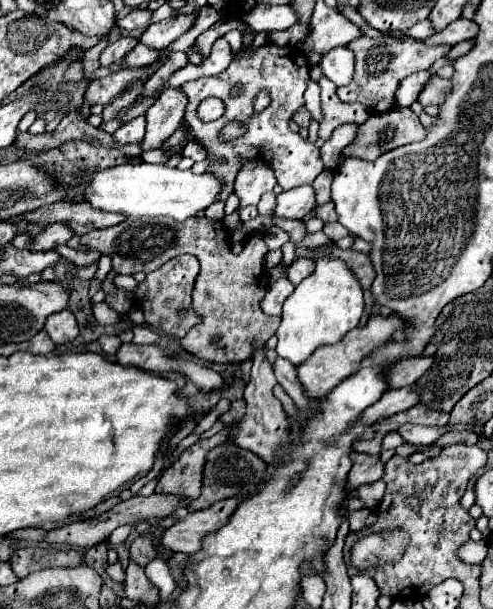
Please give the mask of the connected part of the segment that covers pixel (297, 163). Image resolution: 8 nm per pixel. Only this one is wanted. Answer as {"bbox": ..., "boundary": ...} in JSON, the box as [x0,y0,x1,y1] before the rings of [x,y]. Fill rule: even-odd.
{"bbox":[182,43,324,201],"boundary":[[[268,43],[268,45],[258,47],[248,59],[234,59],[226,71],[222,71],[220,75],[214,75],[212,83],[204,83],[204,77],[200,77],[196,81],[188,81],[182,85],[182,89],[188,95],[188,107],[182,119],[182,127],[188,131],[188,137],[196,139],[214,159],[222,159],[222,157],[226,159],[226,165],[214,163],[212,167],[208,167],[208,171],[214,171],[214,175],[218,175],[220,179],[226,179],[224,181],[226,187],[218,199],[226,201],[226,197],[234,191],[232,185],[240,169],[242,157],[246,159],[262,157],[264,162],[274,169],[278,185],[282,189],[294,189],[300,185],[308,185],[324,171],[320,149],[316,149],[313,143],[309,143],[307,139],[304,140],[299,134],[292,133],[288,127],[288,121],[292,119],[292,115],[304,105],[302,99],[304,99],[304,91],[310,79],[308,67],[310,63],[306,55],[302,55],[296,47],[278,47],[274,43]],[[236,83],[242,83],[244,91],[240,97],[234,99],[234,97],[228,97],[228,89],[232,89]],[[260,91],[270,93],[270,105],[257,114],[254,111],[254,99]],[[206,97],[218,97],[226,105],[224,115],[216,119],[214,125],[202,125],[202,121],[196,115],[198,103],[204,101]],[[232,121],[242,123],[246,127],[246,133],[240,139],[222,141],[220,131],[226,123],[232,123]]]}

